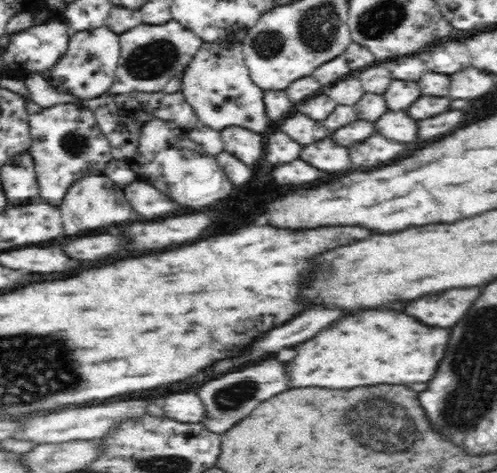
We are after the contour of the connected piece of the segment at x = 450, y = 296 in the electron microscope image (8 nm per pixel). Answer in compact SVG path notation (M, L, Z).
M462 288L452 292L442 292L436 296L424 296L412 304L404 304L404 314L414 316L418 322L434 328L452 328L474 300L480 296L478 288Z

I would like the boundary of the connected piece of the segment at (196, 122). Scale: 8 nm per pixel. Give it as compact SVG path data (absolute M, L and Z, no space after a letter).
M110 90L95 97L78 97L83 106L95 112L101 132L108 138L111 153L115 160L132 158L138 152L139 141L142 135L142 126L150 120L170 120L182 128L194 130L204 128L196 109L188 103L184 93L180 90L168 92L160 91L130 91L125 93L110 93Z

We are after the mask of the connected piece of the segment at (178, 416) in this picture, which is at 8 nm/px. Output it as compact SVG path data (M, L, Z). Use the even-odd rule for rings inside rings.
M172 394L164 398L162 410L171 420L182 423L201 423L205 414L204 405L196 394Z

